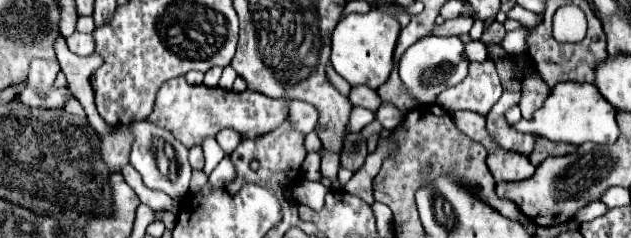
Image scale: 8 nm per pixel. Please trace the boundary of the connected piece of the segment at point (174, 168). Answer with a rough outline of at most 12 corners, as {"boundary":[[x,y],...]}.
{"boundary":[[147,119],[129,121],[129,163],[149,189],[189,191],[187,147]]}

